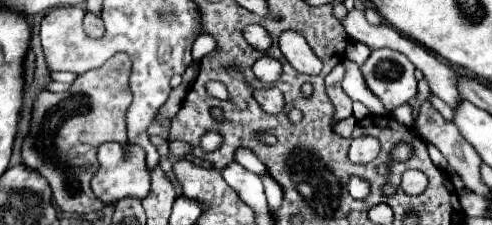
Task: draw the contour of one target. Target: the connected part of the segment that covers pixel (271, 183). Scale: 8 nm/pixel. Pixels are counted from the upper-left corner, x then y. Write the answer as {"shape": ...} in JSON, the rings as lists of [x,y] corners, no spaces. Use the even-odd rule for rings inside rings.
{"shape":[[[267,171],[261,175],[261,181],[263,181],[263,185],[265,185],[265,195],[267,195],[267,203],[269,203],[269,207],[271,207],[271,209],[279,209],[279,205],[281,205],[281,197],[283,197],[281,187],[275,183],[275,179],[273,179]]]}

